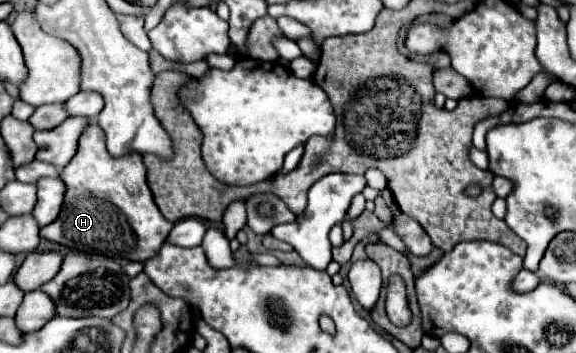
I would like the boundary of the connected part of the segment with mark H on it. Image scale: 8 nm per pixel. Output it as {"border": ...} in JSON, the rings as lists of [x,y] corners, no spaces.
{"border":[[[90,124],[80,138],[78,154],[62,170],[68,186],[60,216],[40,230],[46,240],[60,242],[86,254],[104,254],[110,258],[150,260],[166,242],[172,222],[162,218],[146,184],[146,166],[140,154],[112,158],[104,144],[104,132],[98,124]]]}

